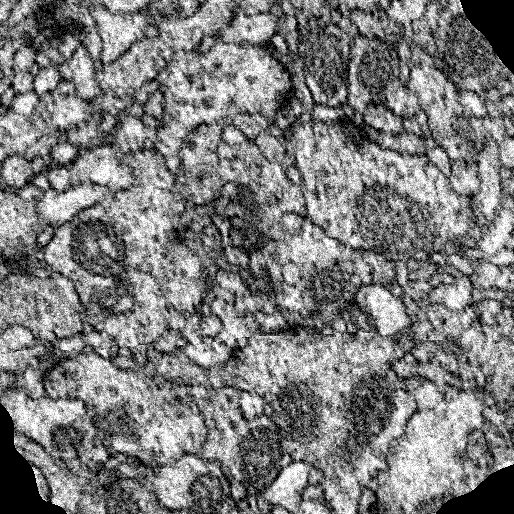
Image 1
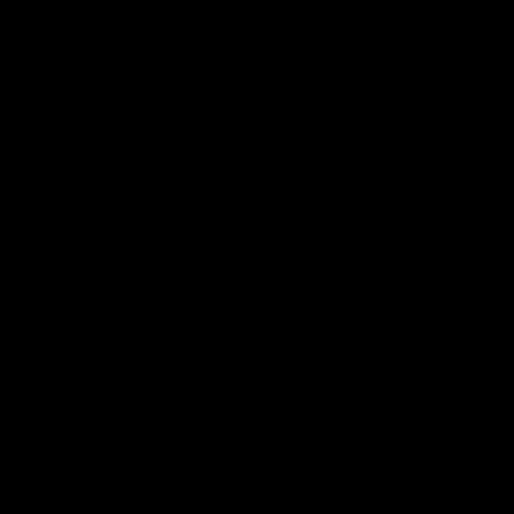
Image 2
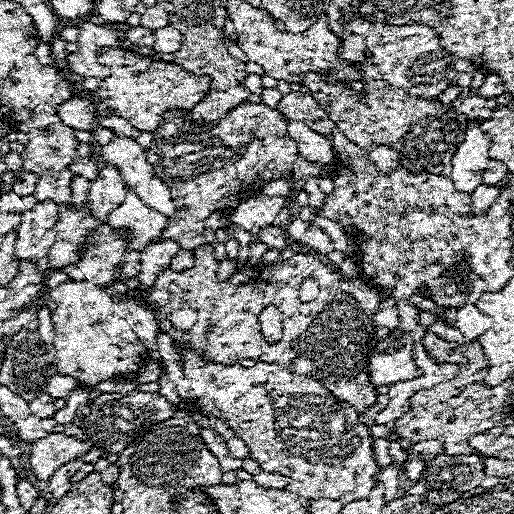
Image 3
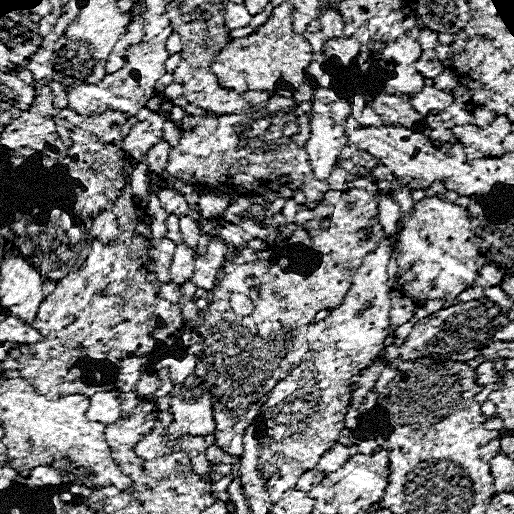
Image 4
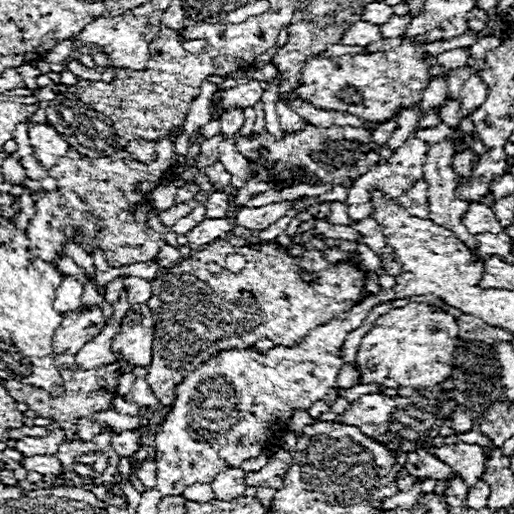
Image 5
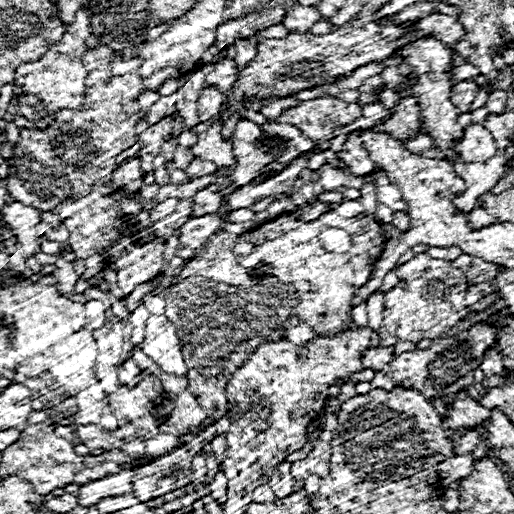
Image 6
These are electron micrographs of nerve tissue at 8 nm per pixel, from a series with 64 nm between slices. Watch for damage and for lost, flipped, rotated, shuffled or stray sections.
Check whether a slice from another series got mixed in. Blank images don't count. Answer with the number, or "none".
none

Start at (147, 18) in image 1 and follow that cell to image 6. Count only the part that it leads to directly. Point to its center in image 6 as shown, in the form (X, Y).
(490, 211)

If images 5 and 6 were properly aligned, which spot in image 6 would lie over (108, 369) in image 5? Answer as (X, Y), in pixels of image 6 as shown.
(150, 387)

